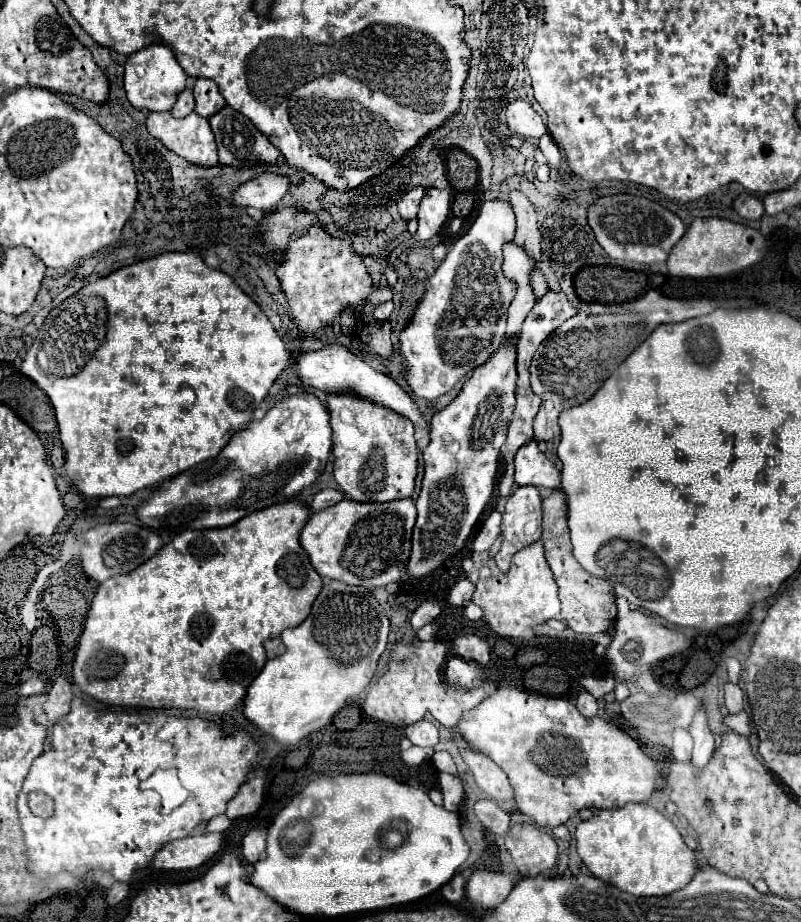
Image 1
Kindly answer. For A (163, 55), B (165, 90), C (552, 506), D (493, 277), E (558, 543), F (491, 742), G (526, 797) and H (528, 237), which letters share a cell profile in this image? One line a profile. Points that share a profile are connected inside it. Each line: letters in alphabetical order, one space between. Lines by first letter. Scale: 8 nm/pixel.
A B
C E
D
F G
H

